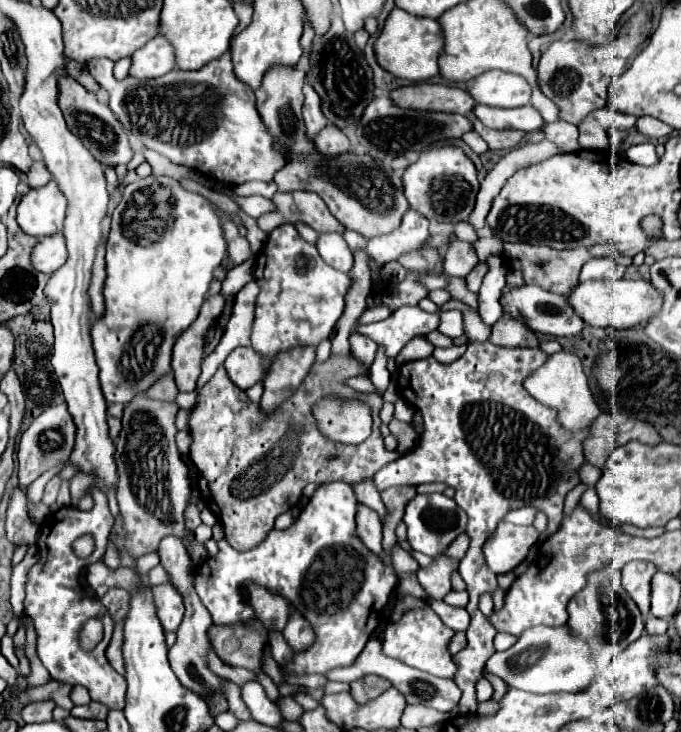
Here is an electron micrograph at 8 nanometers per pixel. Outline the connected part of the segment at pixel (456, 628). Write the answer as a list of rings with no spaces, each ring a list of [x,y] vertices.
[[[429,600],[429,604],[437,612],[437,616],[443,620],[443,624],[449,626],[453,632],[465,632],[469,628],[469,614],[465,608],[453,608],[439,600]]]

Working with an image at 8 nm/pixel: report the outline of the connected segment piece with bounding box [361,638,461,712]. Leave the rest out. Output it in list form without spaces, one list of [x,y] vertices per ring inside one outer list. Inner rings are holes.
[[[371,638],[365,646],[365,650],[361,652],[361,678],[367,674],[377,674],[377,676],[389,678],[393,682],[393,686],[405,696],[407,704],[423,704],[423,706],[435,708],[439,712],[451,712],[461,700],[461,690],[453,678],[439,678],[439,676],[433,676],[433,674],[427,674],[421,670],[415,670],[399,660],[383,656],[381,642],[377,638]]]

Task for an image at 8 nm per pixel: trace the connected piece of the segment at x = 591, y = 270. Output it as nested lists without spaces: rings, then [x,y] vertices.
[[[599,258],[599,260],[589,260],[581,274],[579,280],[581,282],[589,282],[589,280],[621,280],[625,274],[625,266],[615,264],[615,260],[611,258]]]

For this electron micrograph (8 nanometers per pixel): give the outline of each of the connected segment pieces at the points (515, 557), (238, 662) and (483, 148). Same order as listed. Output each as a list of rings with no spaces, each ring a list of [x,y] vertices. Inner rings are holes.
[[[499,524],[495,534],[483,544],[483,554],[487,566],[495,574],[507,574],[515,566],[519,566],[529,548],[537,542],[539,532],[533,526],[513,526],[513,524]]]
[[[259,620],[247,626],[211,626],[209,640],[213,640],[215,654],[225,664],[265,674],[263,648],[267,644],[267,630]]]
[[[467,132],[467,136],[463,136],[463,140],[465,140],[465,144],[475,152],[475,154],[483,154],[483,152],[487,152],[489,150],[489,146],[487,146],[487,142],[477,134],[477,132]]]

